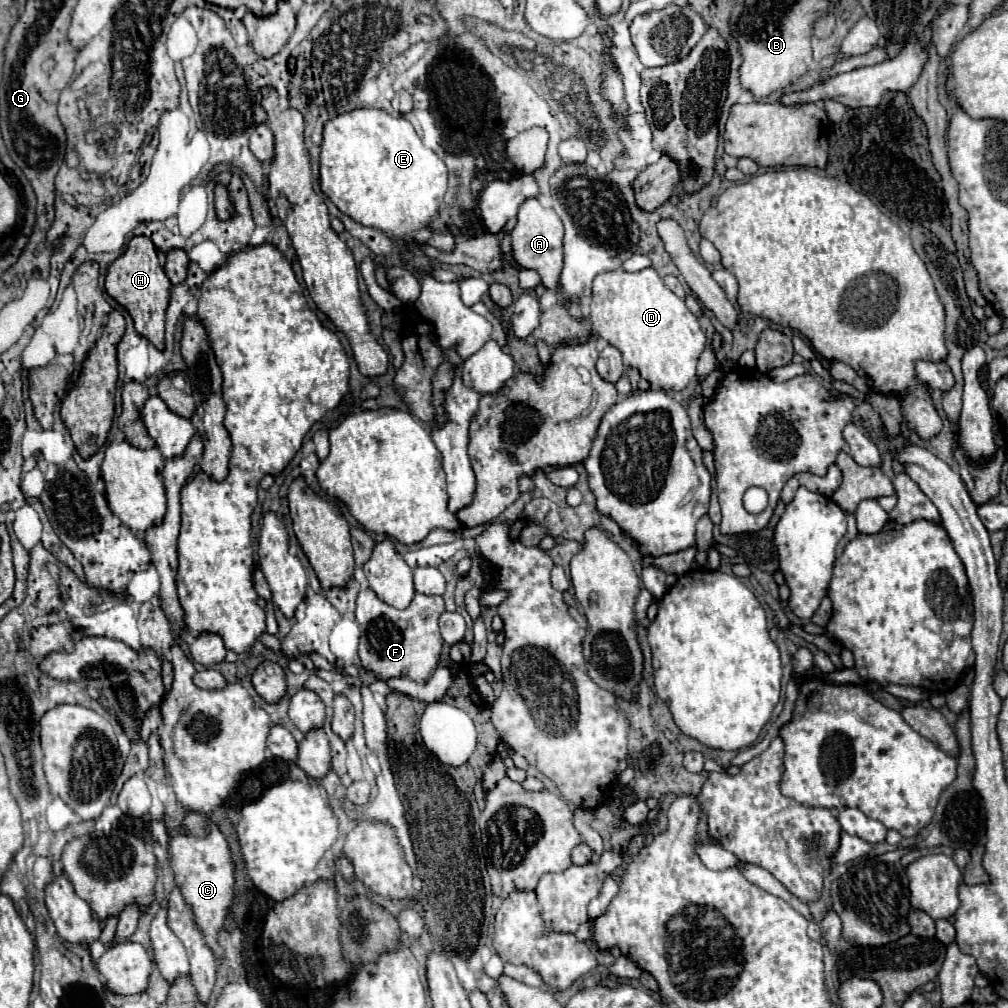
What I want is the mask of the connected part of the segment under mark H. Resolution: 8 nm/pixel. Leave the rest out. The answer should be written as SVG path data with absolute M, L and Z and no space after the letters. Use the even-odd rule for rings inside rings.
M134 236L128 242L126 252L110 264L104 286L106 292L130 312L136 332L158 350L164 350L164 316L170 302L172 282L168 280L164 268L158 262L158 252L152 240L146 236Z

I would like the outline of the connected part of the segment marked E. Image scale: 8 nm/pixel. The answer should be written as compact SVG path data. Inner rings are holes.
M362 108L330 120L324 128L320 152L320 188L352 220L392 234L392 240L402 246L434 246L442 252L452 252L456 246L456 236L448 226L444 230L432 228L438 202L444 198L448 188L446 166L422 144L416 130L404 116L390 116L384 110Z

